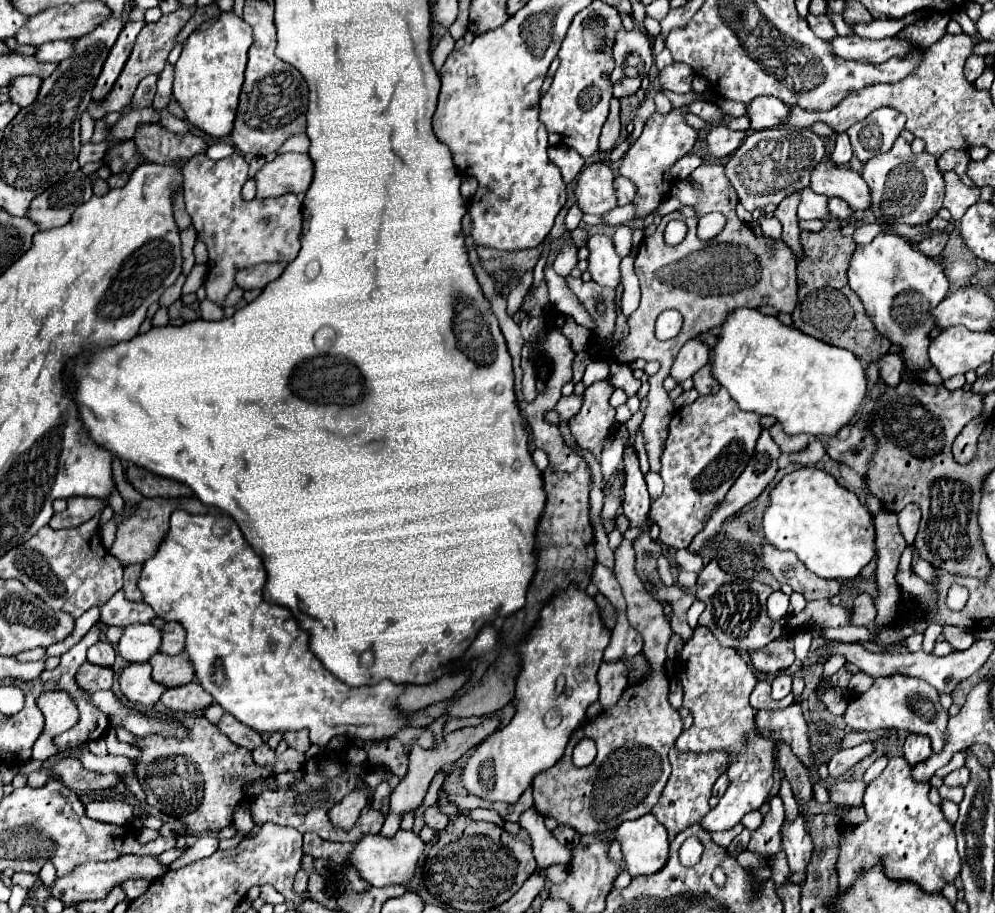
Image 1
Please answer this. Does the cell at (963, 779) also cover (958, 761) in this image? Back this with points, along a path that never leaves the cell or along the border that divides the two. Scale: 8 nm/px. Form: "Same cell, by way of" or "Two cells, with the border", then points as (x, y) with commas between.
Two cells, with the border (943, 779), (947, 775), (949, 775), (949, 773), (955, 771), (955, 769), (961, 769), (961, 767), (965, 766)

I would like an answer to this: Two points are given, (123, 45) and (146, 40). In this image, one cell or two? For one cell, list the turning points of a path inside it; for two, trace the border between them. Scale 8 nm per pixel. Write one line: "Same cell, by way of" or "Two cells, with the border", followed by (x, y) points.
Two cells, with the border (92, 102), (100, 103), (105, 101), (108, 92), (111, 92), (119, 75), (123, 72), (125, 63), (133, 50), (137, 35), (146, 23)

